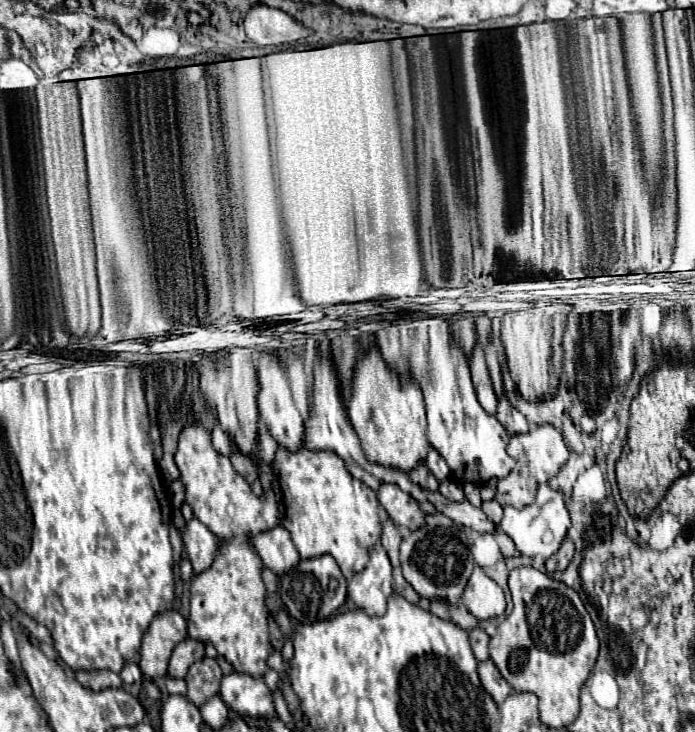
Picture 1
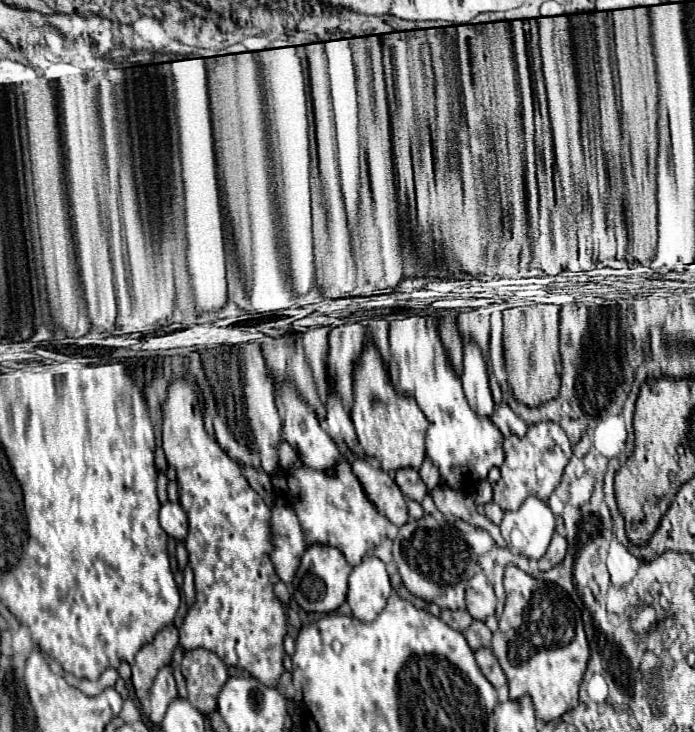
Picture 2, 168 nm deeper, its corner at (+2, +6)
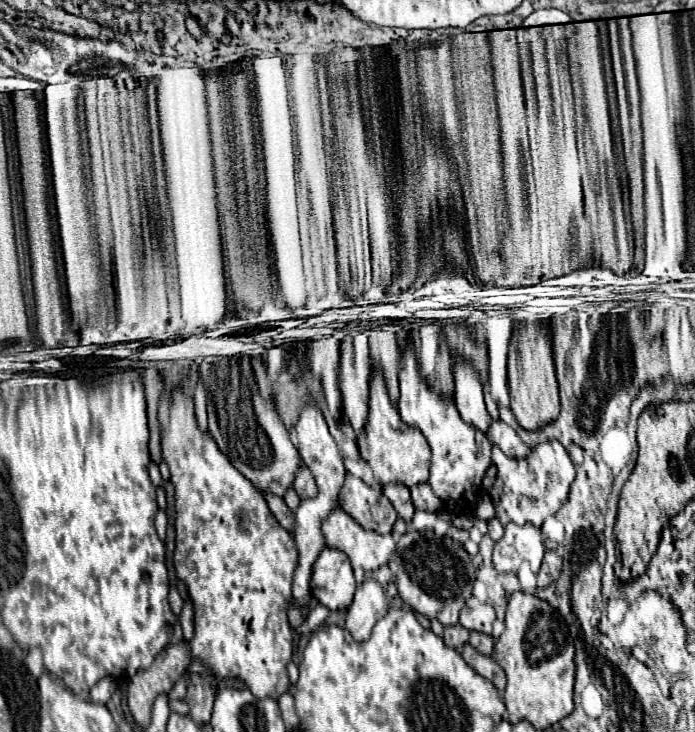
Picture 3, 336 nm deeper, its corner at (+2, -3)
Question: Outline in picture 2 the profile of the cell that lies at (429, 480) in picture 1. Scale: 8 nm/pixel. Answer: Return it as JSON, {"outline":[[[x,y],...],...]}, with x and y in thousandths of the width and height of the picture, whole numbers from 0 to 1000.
{"outline":[[[574,641],[568,649],[568,660],[580,671],[580,676],[597,682],[606,687],[606,682],[617,673],[614,665],[609,665],[609,654],[603,654],[600,641]]]}

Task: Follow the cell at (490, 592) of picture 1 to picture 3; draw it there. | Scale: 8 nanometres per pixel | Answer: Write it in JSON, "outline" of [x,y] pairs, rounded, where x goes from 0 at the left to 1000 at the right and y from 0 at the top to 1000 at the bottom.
{"outline":[[[678,814],[669,822],[669,831],[663,836],[660,852],[672,861],[683,861],[683,863],[695,863],[695,866],[706,866],[712,850],[712,833],[704,825],[689,822],[683,814]]]}

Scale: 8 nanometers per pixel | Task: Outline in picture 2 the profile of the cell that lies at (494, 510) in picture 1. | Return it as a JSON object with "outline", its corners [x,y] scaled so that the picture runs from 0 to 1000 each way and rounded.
{"outline":[[[704,684],[704,687],[698,687],[698,706],[706,709],[712,717],[718,717],[721,714],[721,706],[724,706],[724,695],[715,687]]]}

